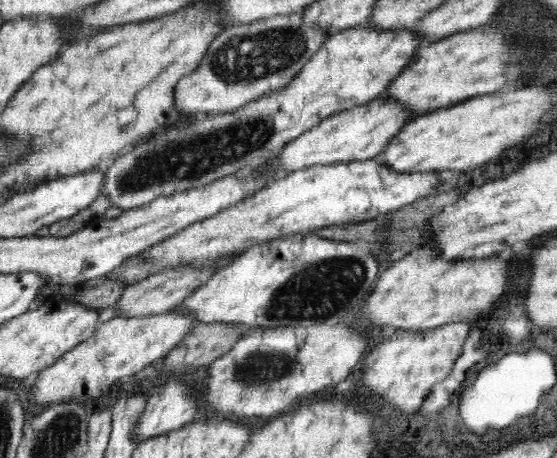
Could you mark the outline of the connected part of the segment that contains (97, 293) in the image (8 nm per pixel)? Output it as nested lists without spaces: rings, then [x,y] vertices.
[[[96,277],[88,279],[83,285],[78,285],[73,300],[86,307],[94,307],[100,311],[98,322],[104,322],[116,317],[116,302],[127,287],[120,279]]]

